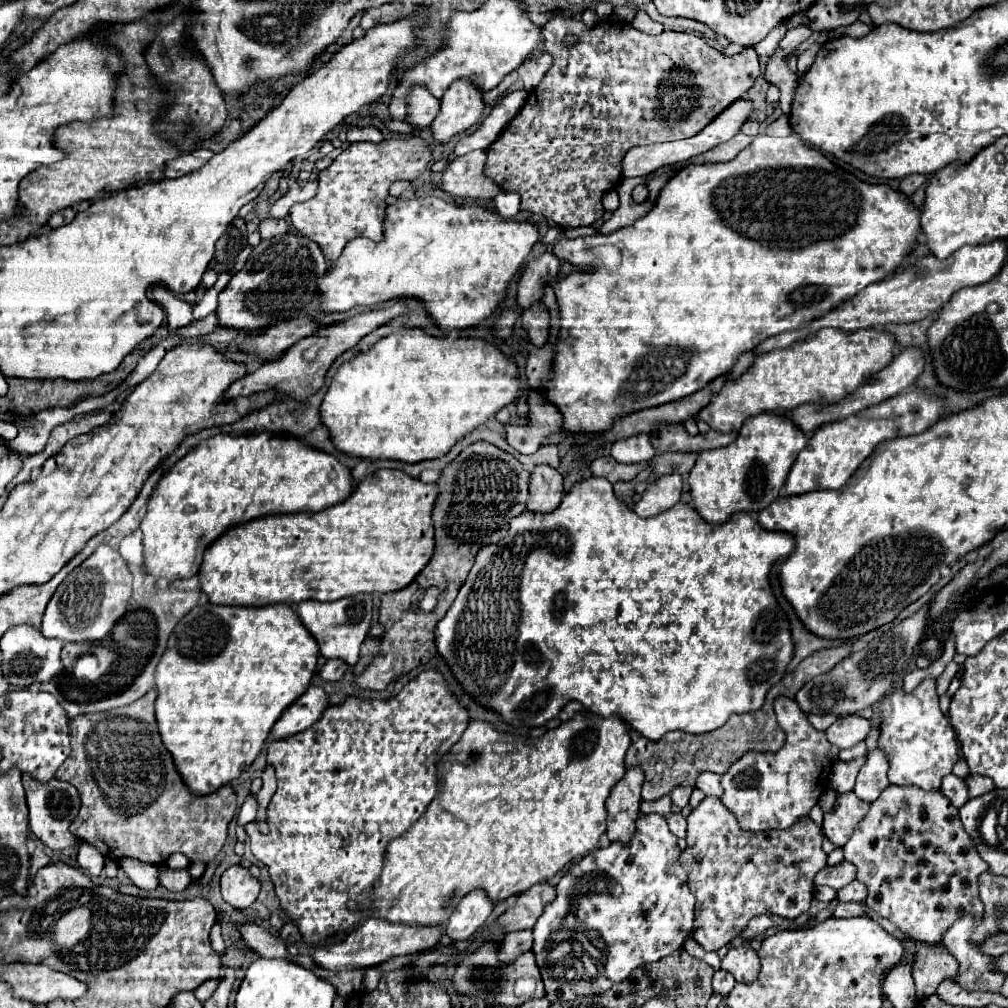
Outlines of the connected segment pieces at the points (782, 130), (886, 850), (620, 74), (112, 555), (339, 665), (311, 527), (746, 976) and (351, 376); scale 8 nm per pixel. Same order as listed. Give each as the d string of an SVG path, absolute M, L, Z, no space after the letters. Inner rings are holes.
M781 115L781 117L775 119L773 123L769 123L767 129L765 129L765 133L771 135L771 137L787 137L787 135L791 135L793 129L789 127L789 119L787 119L787 115Z
M889 785L879 799L871 803L869 813L861 819L851 839L845 843L845 859L855 863L857 879L869 889L867 907L893 921L907 937L915 941L939 943L941 933L965 913L981 915L983 903L979 901L977 875L987 871L987 863L971 847L971 837L965 833L957 809L945 799L941 791L921 791L921 787Z
M553 19L545 25L545 45L543 51L553 55L553 67L545 73L543 81L529 93L523 109L519 115L507 125L503 135L491 147L487 149L487 165L485 165L485 175L495 181L503 191L515 191L521 197L521 209L541 215L545 219L555 221L561 227L579 227L579 225L591 225L593 221L601 219L605 213L605 207L601 203L603 193L611 191L619 185L621 181L621 159L625 157L625 151L637 145L653 145L653 143L665 143L665 141L677 141L677 139L687 139L697 135L703 127L707 127L723 109L727 109L735 99L743 97L745 91L753 87L753 81L761 75L759 71L759 59L755 49L745 49L739 55L727 57L721 51L709 47L701 37L693 33L681 33L681 31L663 31L661 35L647 35L637 31L631 25L599 25L593 31L585 33L587 39L581 39L581 21L579 19ZM567 33L579 35L579 43L575 47L563 47L563 37Z
M99 545L77 569L73 569L47 603L41 633L61 641L101 641L127 611L133 575L123 557L109 545Z
M329 659L325 665L323 665L323 669L321 669L321 677L323 679L327 679L327 681L339 681L341 677L343 677L343 673L347 671L347 663L343 661L343 659Z
M379 469L365 477L349 499L319 511L265 515L239 523L217 537L203 553L199 567L201 591L215 605L265 607L275 603L297 605L305 599L335 601L357 593L391 593L407 587L433 555L431 509L437 497L437 485L425 485L397 469Z
M743 945L743 947L733 947L729 953L723 957L721 967L729 973L733 973L735 981L739 983L753 983L759 975L759 955L755 949Z
M421 327L399 329L379 339L367 353L345 361L335 373L321 403L321 421L329 427L335 445L355 457L395 459L419 463L445 455L457 439L477 429L497 411L519 397L521 377L513 359L503 355L493 343L471 337L433 337Z

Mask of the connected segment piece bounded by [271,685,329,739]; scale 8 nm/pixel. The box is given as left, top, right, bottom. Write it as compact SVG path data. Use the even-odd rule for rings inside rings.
M311 685L291 707L287 707L287 711L271 729L271 737L283 739L309 729L313 723L321 719L327 707L329 707L329 695L321 687Z

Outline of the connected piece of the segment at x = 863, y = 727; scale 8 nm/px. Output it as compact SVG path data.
M845 715L845 717L839 717L825 733L833 745L837 745L839 749L847 749L857 745L859 741L865 741L869 729L871 729L869 719L857 717L857 715Z

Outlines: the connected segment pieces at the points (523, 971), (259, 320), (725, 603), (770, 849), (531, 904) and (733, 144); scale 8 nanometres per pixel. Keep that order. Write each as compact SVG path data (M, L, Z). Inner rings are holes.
M491 939L479 945L477 951L465 955L463 961L455 965L455 975L453 975L455 991L465 997L471 997L473 1001L485 1001L487 1005L509 1005L509 1007L519 1007L527 1003L529 999L545 997L545 989L543 989L539 967L535 963L535 955L527 951L527 953L521 953L513 963L505 965L501 963L501 959L497 959L499 949L501 949L501 943Z
M285 233L261 241L249 255L245 267L237 271L229 285L219 293L219 325L241 331L257 331L297 317L301 311L305 311L305 307L319 305L321 293L317 291L317 283L325 273L327 261L317 243L311 239Z
M589 477L575 483L563 497L561 505L551 513L523 513L511 521L509 533L499 543L487 545L479 551L477 561L459 589L459 595L447 615L437 623L435 641L439 653L449 663L455 679L469 691L481 705L495 709L511 725L539 727L545 721L559 715L561 707L577 699L585 709L611 717L619 715L643 737L657 741L667 731L681 729L685 733L709 733L725 725L731 713L757 711L767 691L779 683L795 655L795 643L791 639L789 617L771 591L769 573L777 559L785 559L793 553L793 537L777 531L765 531L751 515L733 513L733 519L713 525L701 519L701 515L687 503L677 503L671 509L655 517L639 517L629 505L617 501L613 487L607 479Z
M705 797L687 817L687 847L679 855L689 875L689 889L697 899L691 937L703 949L717 951L755 915L773 913L795 919L807 913L813 899L813 877L827 865L821 837L821 829L809 817L785 831L743 831L719 797Z
M537 883L525 893L517 895L515 905L509 907L501 917L499 923L505 931L519 931L531 929L543 913L543 907L555 899L555 889L549 883Z
M739 133L739 137L735 137L735 139L731 139L731 141L727 141L727 143L721 143L721 145L717 145L717 147L713 147L713 149L709 149L709 151L705 151L705 153L701 153L701 155L697 155L695 159L691 159L691 161L687 161L687 163L715 163L715 161L731 161L743 147L747 147L749 145L749 137L745 137L745 135L741 135Z

